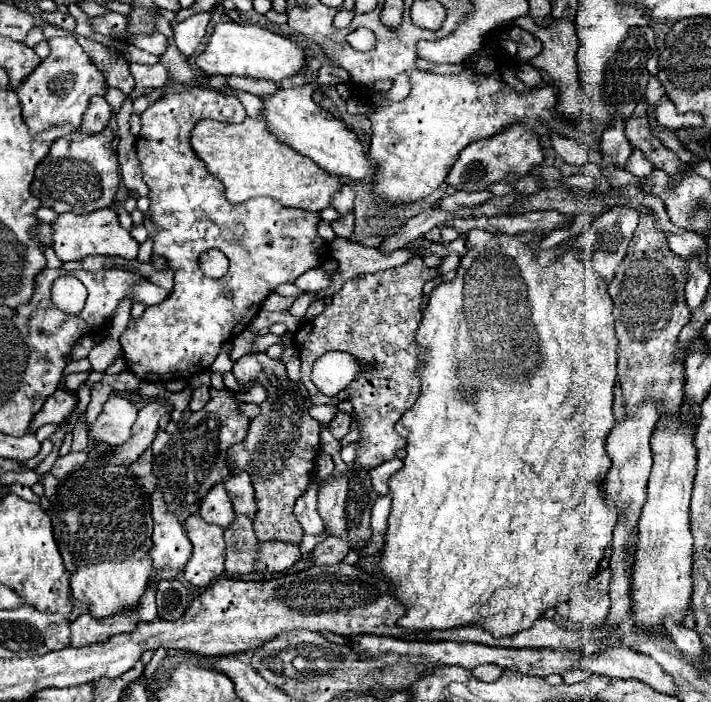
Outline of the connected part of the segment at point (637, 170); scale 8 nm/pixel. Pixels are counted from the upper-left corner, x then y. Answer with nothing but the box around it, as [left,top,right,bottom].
[623,148,655,178]

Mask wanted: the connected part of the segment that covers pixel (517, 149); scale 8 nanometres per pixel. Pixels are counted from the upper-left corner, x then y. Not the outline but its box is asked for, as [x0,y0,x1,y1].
[445,122,543,192]

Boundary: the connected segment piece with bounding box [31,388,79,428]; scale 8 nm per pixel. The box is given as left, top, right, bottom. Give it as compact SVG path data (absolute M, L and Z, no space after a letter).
M59 388L53 396L47 398L47 402L43 404L43 408L37 412L31 428L39 428L43 424L49 422L63 422L71 416L73 408L77 406L79 398L77 398L77 390L67 390L67 388Z

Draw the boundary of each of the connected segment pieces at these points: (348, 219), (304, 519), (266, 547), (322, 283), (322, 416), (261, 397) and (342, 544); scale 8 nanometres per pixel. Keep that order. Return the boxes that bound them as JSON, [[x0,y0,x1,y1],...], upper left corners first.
[[331,213,354,239],[295,480,325,534],[257,542,301,572],[295,266,337,292],[308,405,337,426],[237,385,268,405],[313,536,353,565]]

